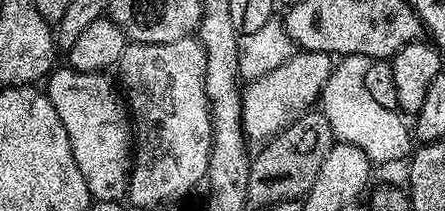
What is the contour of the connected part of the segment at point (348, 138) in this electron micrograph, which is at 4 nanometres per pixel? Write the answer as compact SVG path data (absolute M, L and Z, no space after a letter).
M347 53L335 64L328 83L324 83L320 98L320 111L332 127L335 142L360 147L364 155L375 166L386 165L389 161L409 158L412 153L412 129L401 121L393 109L380 107L376 99L364 88L364 74L368 72L371 58Z

